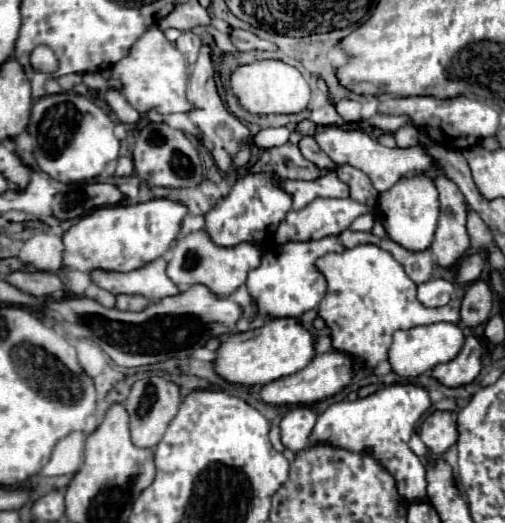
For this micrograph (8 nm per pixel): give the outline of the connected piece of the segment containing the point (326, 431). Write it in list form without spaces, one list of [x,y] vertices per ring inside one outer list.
[[[390,385],[364,399],[334,403],[318,417],[318,423],[310,435],[310,447],[328,443],[346,451],[368,451],[372,459],[376,459],[376,463],[380,463],[380,467],[396,479],[396,489],[408,503],[430,503],[426,495],[426,467],[408,447],[414,425],[428,407],[428,391],[418,385]]]

